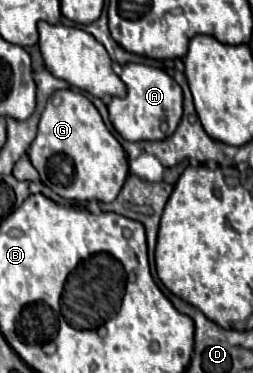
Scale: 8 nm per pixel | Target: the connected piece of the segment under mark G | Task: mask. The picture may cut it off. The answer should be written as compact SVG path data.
M58 90L48 98L28 158L46 186L70 200L112 202L128 176L128 158L120 142L106 128L94 104L76 90Z

